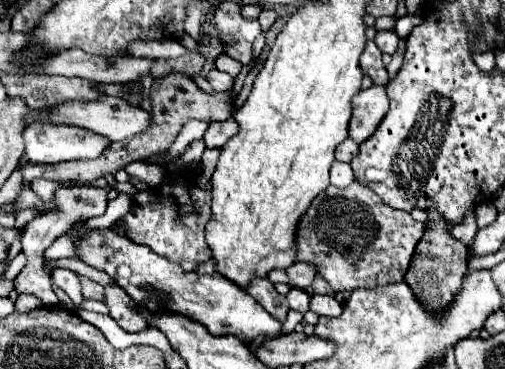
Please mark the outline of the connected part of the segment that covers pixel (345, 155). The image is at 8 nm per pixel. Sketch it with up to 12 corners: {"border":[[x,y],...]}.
{"border":[[353,139],[337,145],[335,159],[349,163],[359,145]]}

